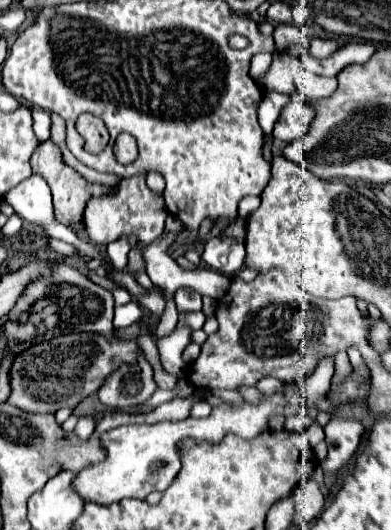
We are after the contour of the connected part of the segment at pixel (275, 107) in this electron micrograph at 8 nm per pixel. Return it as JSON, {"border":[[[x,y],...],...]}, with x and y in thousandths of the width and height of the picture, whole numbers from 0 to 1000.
{"border":[[[683,174],[662,196],[662,238],[673,245],[678,257],[693,257],[698,234],[714,223],[714,211],[724,208],[724,200],[739,192],[734,177],[714,177],[714,174]]]}

